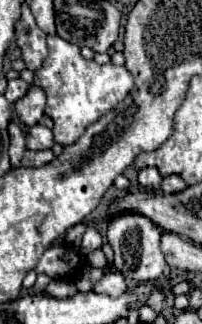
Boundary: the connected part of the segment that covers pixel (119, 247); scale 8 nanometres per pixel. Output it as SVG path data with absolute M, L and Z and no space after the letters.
M130 214L130 216L118 216L108 222L108 242L114 250L112 264L126 280L156 280L164 274L166 260L160 252L160 228L156 228L148 218Z

